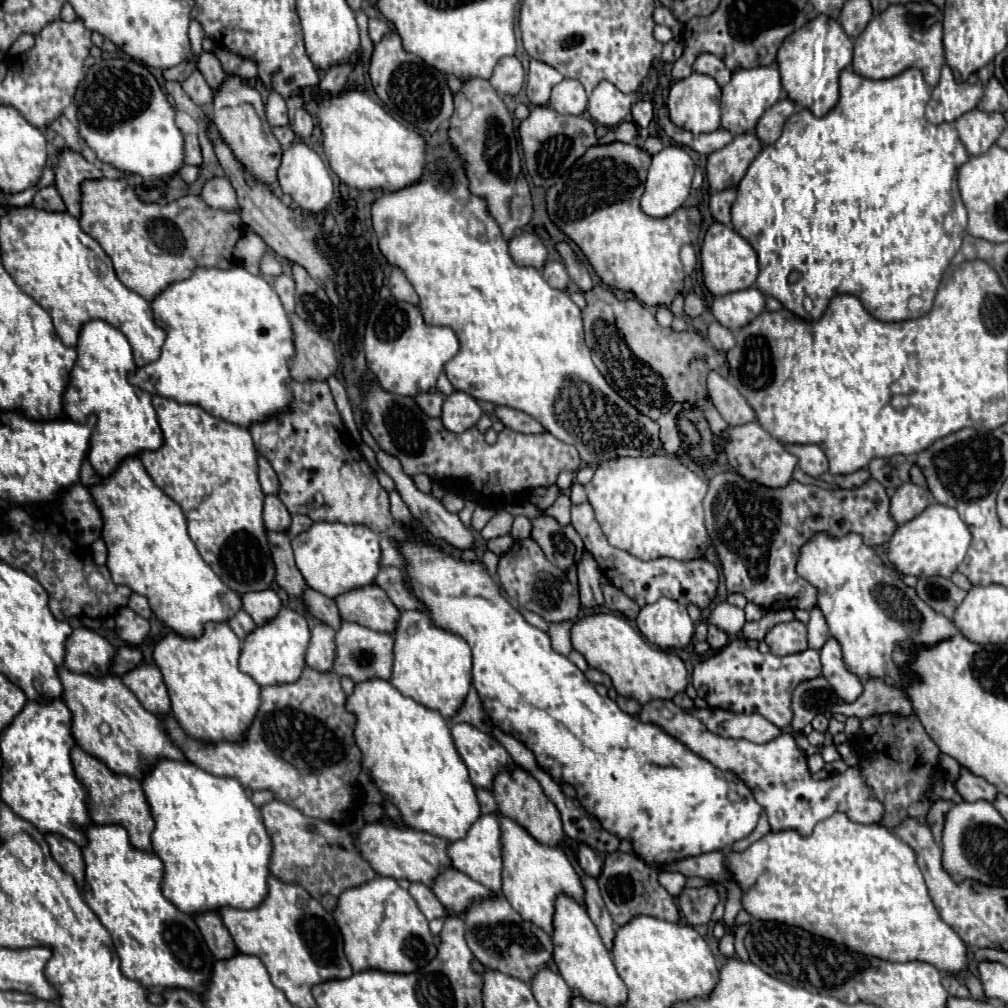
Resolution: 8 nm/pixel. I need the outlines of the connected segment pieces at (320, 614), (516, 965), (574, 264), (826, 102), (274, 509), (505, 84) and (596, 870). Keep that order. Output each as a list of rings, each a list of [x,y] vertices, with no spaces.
[[[306,589],[306,591],[304,591],[304,605],[306,605],[306,607],[310,609],[310,613],[312,613],[314,617],[318,617],[322,623],[330,625],[334,631],[340,629],[342,617],[340,617],[340,611],[338,611],[334,599],[324,597],[324,595],[320,595],[320,593],[314,591],[314,589]]]
[[[502,893],[494,895],[500,895],[500,899],[492,899],[492,903],[476,903],[472,911],[466,911],[464,921],[468,947],[476,955],[476,959],[480,959],[486,967],[530,983],[538,975],[538,971],[550,967],[554,957],[552,939],[534,923],[524,921],[502,897]]]
[[[560,241],[560,243],[556,243],[554,247],[556,247],[556,251],[560,253],[560,257],[562,257],[564,265],[566,265],[566,271],[568,271],[568,275],[570,275],[570,279],[578,285],[578,289],[588,291],[588,287],[592,287],[592,279],[590,279],[590,273],[588,273],[588,269],[586,269],[586,265],[574,255],[572,247],[570,247],[566,241]]]
[[[818,15],[800,31],[794,31],[778,51],[778,69],[782,87],[788,97],[800,107],[810,109],[816,117],[826,115],[838,103],[838,77],[840,71],[852,63],[852,41],[828,15]]]
[[[268,495],[266,503],[264,503],[264,525],[266,525],[266,529],[286,533],[290,529],[290,519],[292,519],[292,515],[288,513],[286,505],[276,495]]]
[[[502,57],[494,67],[490,83],[500,91],[502,97],[516,95],[524,83],[524,67],[516,57]]]
[[[580,845],[576,857],[578,857],[578,863],[580,863],[582,871],[584,871],[588,877],[594,877],[594,879],[600,877],[602,859],[600,859],[600,855],[598,855],[594,849],[590,849],[588,845]]]

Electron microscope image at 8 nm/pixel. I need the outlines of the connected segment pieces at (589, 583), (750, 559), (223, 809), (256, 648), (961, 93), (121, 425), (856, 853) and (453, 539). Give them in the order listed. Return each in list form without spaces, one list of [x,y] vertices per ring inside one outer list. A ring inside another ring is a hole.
[[[584,551],[582,559],[576,563],[576,571],[578,571],[580,601],[582,601],[582,605],[584,605],[584,607],[596,607],[596,605],[604,603],[602,589],[600,589],[602,573],[600,573],[598,563],[596,563],[596,559],[592,557],[592,553]]]
[[[734,471],[718,473],[708,487],[704,499],[704,513],[706,513],[706,529],[712,537],[712,543],[718,551],[722,561],[722,571],[726,579],[728,593],[742,593],[750,603],[766,609],[814,609],[816,607],[816,589],[796,573],[796,561],[800,547],[818,531],[828,531],[834,537],[844,537],[846,533],[854,531],[864,537],[868,545],[882,545],[890,541],[896,523],[892,521],[890,513],[890,499],[884,487],[870,479],[866,485],[858,489],[822,489],[816,485],[802,485],[798,481],[790,481],[786,487],[768,489],[758,483],[748,483]]]
[[[164,759],[144,775],[142,787],[156,821],[156,829],[152,833],[152,849],[166,867],[162,883],[164,897],[190,917],[198,913],[218,911],[222,907],[256,909],[268,895],[272,841],[264,827],[260,809],[248,799],[238,779],[216,777],[192,763]]]
[[[284,607],[272,623],[256,627],[256,631],[252,631],[252,635],[244,639],[244,647],[240,653],[240,671],[248,673],[260,687],[296,683],[302,671],[306,669],[308,645],[310,645],[310,627],[306,617]]]
[[[948,65],[942,67],[940,83],[932,91],[932,99],[928,103],[928,117],[934,123],[940,121],[956,121],[960,115],[972,111],[982,99],[984,87],[976,75],[972,75],[964,83],[956,83],[952,69]]]
[[[106,321],[84,323],[76,351],[78,361],[64,395],[64,411],[76,423],[88,423],[90,417],[96,417],[88,461],[100,477],[110,477],[126,457],[160,449],[164,435],[152,407],[152,395],[138,391],[128,379],[136,371],[136,365],[126,337],[116,327]]]
[[[836,813],[816,823],[810,837],[802,837],[796,831],[768,833],[742,853],[730,851],[726,859],[742,887],[743,908],[759,920],[796,925],[812,935],[846,945],[856,953],[886,961],[926,961],[944,973],[968,969],[966,943],[940,919],[916,863],[916,851],[884,825],[858,825],[844,813]],[[760,877],[768,877],[768,883],[760,885]]]
[[[380,451],[380,453],[376,455],[376,459],[378,459],[378,465],[380,465],[380,467],[382,467],[382,469],[394,479],[400,497],[402,497],[404,503],[410,507],[412,515],[414,515],[414,517],[426,527],[426,531],[430,531],[436,539],[446,541],[448,545],[452,545],[452,547],[458,549],[458,551],[474,549],[474,537],[472,537],[472,533],[460,523],[458,515],[448,513],[448,511],[444,509],[444,505],[442,505],[438,499],[434,499],[432,495],[426,495],[426,493],[418,491],[416,485],[414,485],[414,481],[412,481],[412,477],[410,477],[410,475],[404,475],[404,471],[400,471],[400,463],[396,463],[396,459],[392,459],[392,455],[384,455],[384,451]]]

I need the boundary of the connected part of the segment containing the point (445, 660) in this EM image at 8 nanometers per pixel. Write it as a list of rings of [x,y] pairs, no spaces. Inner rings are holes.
[[[402,611],[394,633],[394,671],[390,681],[402,695],[440,711],[450,721],[468,695],[472,683],[470,667],[472,653],[462,637],[438,627],[426,611]]]

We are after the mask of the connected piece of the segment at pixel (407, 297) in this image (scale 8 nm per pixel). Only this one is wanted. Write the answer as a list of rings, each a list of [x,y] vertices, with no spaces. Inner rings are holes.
[[[398,267],[392,269],[392,275],[390,275],[390,283],[388,283],[388,287],[390,287],[390,291],[392,291],[392,295],[394,295],[396,299],[404,299],[406,303],[418,305],[418,295],[416,295],[414,287],[408,283],[408,279],[404,277],[404,273],[402,273]]]

